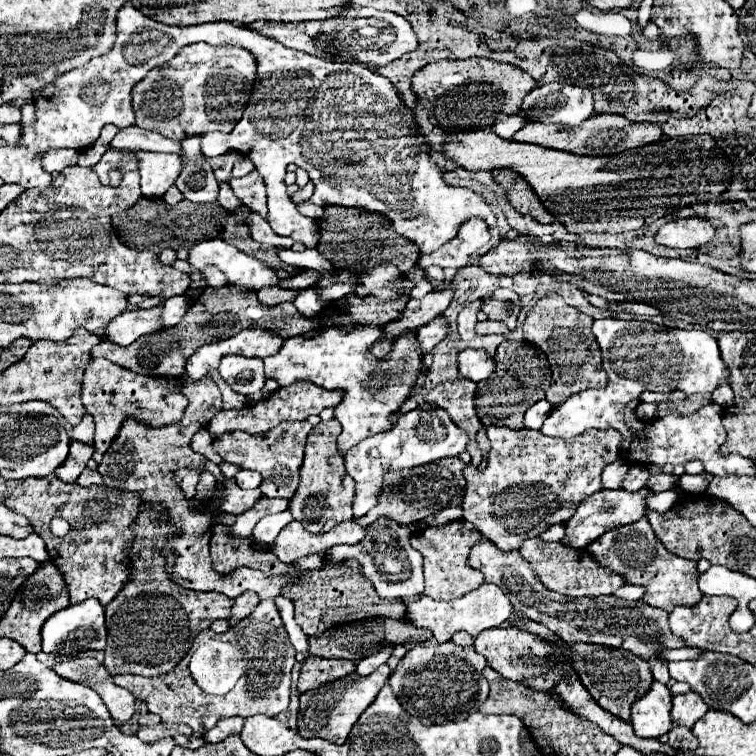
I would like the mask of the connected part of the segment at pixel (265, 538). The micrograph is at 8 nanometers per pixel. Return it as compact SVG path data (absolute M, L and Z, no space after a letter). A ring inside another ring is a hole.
M282 511L282 513L276 513L276 515L268 515L268 517L264 517L256 525L254 539L260 545L272 545L272 541L278 537L278 533L282 531L282 527L286 527L290 521L292 521L290 511Z

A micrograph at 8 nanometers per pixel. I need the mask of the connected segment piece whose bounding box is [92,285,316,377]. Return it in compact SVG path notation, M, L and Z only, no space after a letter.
M226 285L222 289L206 289L200 299L188 309L188 313L182 317L182 321L172 329L162 329L152 335L142 335L128 347L110 345L108 341L100 341L92 349L92 357L106 357L114 361L116 365L122 365L130 371L142 373L142 375L154 375L154 377L180 377L184 373L186 361L206 343L222 341L232 335L236 335L242 329L258 327L258 329L270 329L278 333L280 337L288 339L294 335L308 333L314 327L312 321L302 317L298 309L292 303L282 303L276 307L264 307L256 293L248 289L236 289L234 285Z

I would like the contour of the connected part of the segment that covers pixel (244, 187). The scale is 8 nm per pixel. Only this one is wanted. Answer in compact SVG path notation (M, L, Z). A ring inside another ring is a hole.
M257 169L247 174L244 179L232 179L228 185L244 207L260 215L262 219L268 217L266 185Z

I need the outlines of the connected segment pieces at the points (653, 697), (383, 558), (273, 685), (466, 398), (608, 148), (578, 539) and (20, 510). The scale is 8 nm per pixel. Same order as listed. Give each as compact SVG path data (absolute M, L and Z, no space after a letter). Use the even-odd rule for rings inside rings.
M654 681L652 689L632 705L632 727L636 735L646 739L658 739L664 733L668 733L674 727L670 709L672 709L670 689Z
M392 519L374 521L366 537L356 545L334 545L326 551L328 563L338 563L344 559L356 559L362 565L364 575L374 583L374 589L384 599L406 599L416 597L424 591L424 575L422 575L422 555L410 545L410 531L398 525Z
M274 599L260 603L252 615L242 619L226 633L220 633L220 641L228 641L228 645L236 645L236 649L244 653L244 661L248 661L248 669L244 669L244 677L240 677L240 681L236 681L236 689L232 689L232 693L224 693L224 697L208 697L208 693L204 693L204 689L200 689L200 685L192 681L192 673L188 673L186 657L168 675L142 677L142 675L120 673L120 675L112 675L112 679L116 685L128 689L136 699L144 701L148 711L160 715L164 723L184 723L192 727L196 735L202 735L224 717L234 717L234 715L276 717L278 713L286 711L290 699L290 671L294 665L296 649L288 639L288 633L284 629Z
M419 377L419 383L412 387L411 395L419 394L426 403L433 406L442 407L448 411L448 415L452 417L452 421L468 431L470 435L470 443L468 443L468 453L472 455L472 463L480 463L480 449L476 443L476 433L482 427L476 409L474 409L474 391L476 391L476 383L468 381L468 379L452 379L452 381L444 381L432 389L424 387L426 378Z
M592 115L578 127L564 127L554 123L526 123L510 139L518 143L532 143L546 149L558 149L576 155L616 155L626 149L654 143L662 137L662 129L656 123L632 123L622 115Z
M646 487L636 493L630 493L624 489L616 489L616 491L600 489L600 493L592 493L592 497L586 497L584 501L580 501L580 505L576 507L576 513L566 521L566 535L562 537L560 543L564 547L584 549L592 541L596 541L600 535L604 535L606 531L638 521L640 517L646 515L646 495L648 493L650 491Z
M50 473L40 479L24 479L4 505L18 515L26 515L34 531L44 539L50 561L64 577L70 605L94 597L106 607L126 585L130 559L124 547L132 543L132 523L140 511L140 497L136 493L124 493L104 485L82 487L78 483L62 483ZM52 517L66 519L72 531L66 537L54 537L48 529Z

